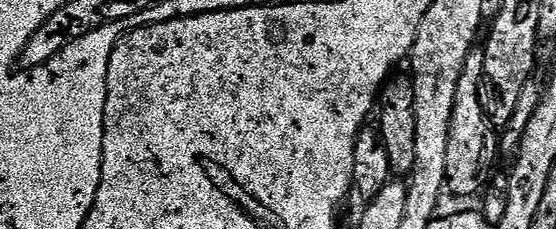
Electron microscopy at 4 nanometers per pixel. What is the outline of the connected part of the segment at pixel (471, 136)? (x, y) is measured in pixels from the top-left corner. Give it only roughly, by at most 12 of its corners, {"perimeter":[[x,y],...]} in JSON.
{"perimeter":[[468,54],[448,130],[446,188],[476,197],[500,156],[480,106],[484,54]]}

